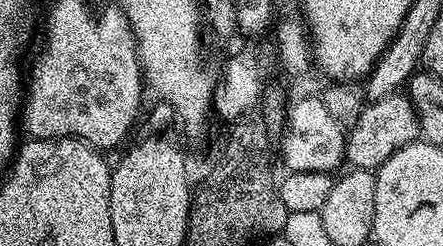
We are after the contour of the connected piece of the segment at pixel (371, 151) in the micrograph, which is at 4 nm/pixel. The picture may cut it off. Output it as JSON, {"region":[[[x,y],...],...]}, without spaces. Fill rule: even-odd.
{"region":[[[394,93],[366,102],[359,113],[359,121],[348,128],[345,137],[345,163],[359,171],[376,172],[403,145],[418,142],[421,135],[421,120],[413,103],[401,93]]]}

